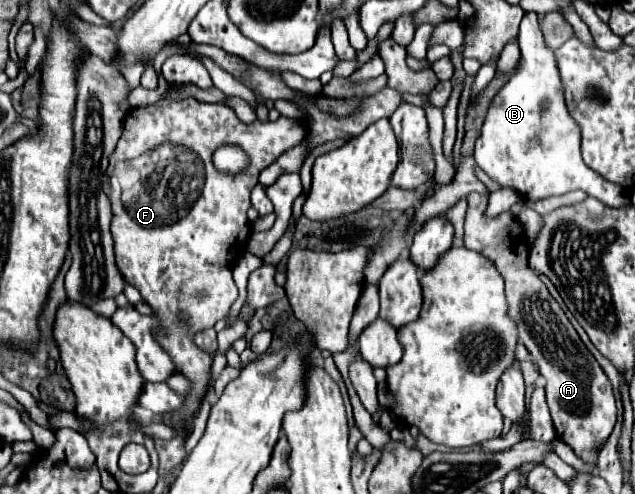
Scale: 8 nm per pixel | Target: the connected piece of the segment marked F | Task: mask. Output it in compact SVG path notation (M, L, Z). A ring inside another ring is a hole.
M185 97L181 101L157 101L147 107L137 107L125 117L123 135L117 143L117 149L109 157L109 167L105 171L105 193L113 207L111 233L115 241L117 267L127 283L139 289L143 301L159 319L159 327L153 329L153 335L177 365L177 373L193 383L191 393L185 395L185 409L177 409L177 413L165 415L161 419L175 431L173 439L155 441L161 477L169 475L177 465L181 465L187 455L183 447L191 427L185 423L179 425L175 419L191 419L195 415L197 403L201 403L203 395L211 387L213 357L201 351L193 337L199 333L199 329L211 329L219 319L225 319L237 299L237 287L231 277L231 269L251 237L251 225L247 219L247 211L251 207L251 189L257 185L259 173L269 167L281 153L299 145L303 137L305 129L301 129L301 121L297 119L281 117L277 121L253 121L245 125L225 103L201 103L193 101L193 97ZM225 143L243 147L243 151L251 157L251 163L243 173L221 175L215 169L211 155Z

